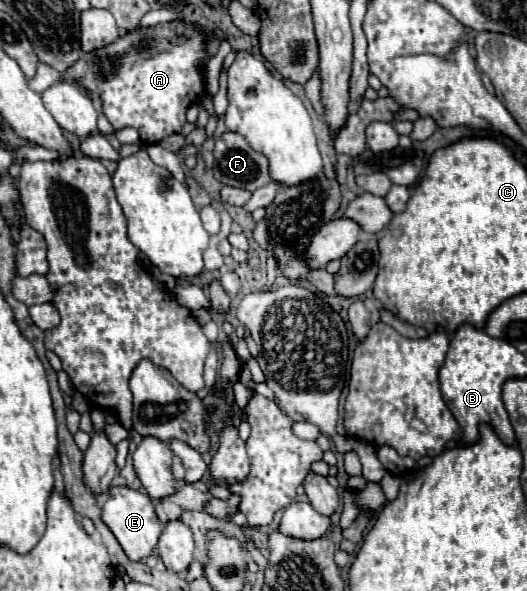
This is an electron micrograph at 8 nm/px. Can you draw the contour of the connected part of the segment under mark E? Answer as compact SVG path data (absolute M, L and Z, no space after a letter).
M127 486L111 488L111 496L103 506L101 518L109 526L109 530L115 534L115 538L119 540L119 544L125 550L129 560L145 560L147 556L151 556L151 552L155 550L155 546L159 542L161 530L163 530L163 526L157 520L151 498L147 494L141 494L139 490L127 488Z

